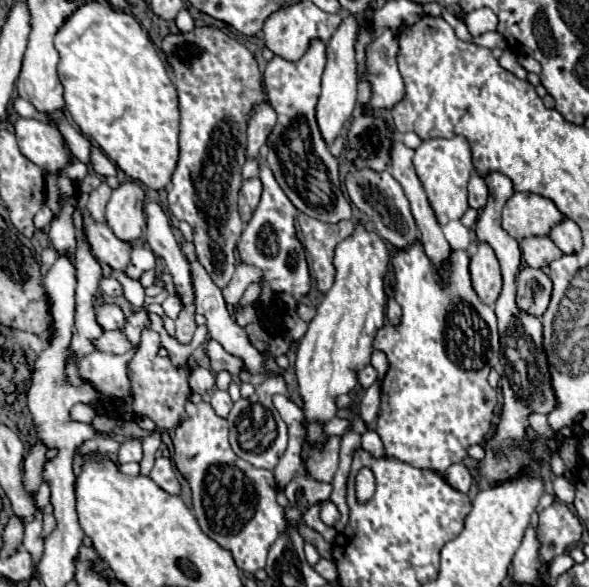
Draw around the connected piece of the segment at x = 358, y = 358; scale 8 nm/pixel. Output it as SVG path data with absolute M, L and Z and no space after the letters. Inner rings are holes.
M359 223L355 227L355 233L337 245L335 249L335 283L325 293L323 303L317 307L315 319L309 323L307 335L299 341L297 347L297 361L295 361L295 373L299 379L299 395L303 401L303 415L305 415L305 443L315 443L317 447L323 447L327 437L323 433L323 423L331 421L337 415L337 397L343 393L349 393L357 385L357 373L369 365L371 353L373 353L373 337L381 325L385 325L385 273L389 267L389 249L385 241L375 233L367 231L365 223Z

